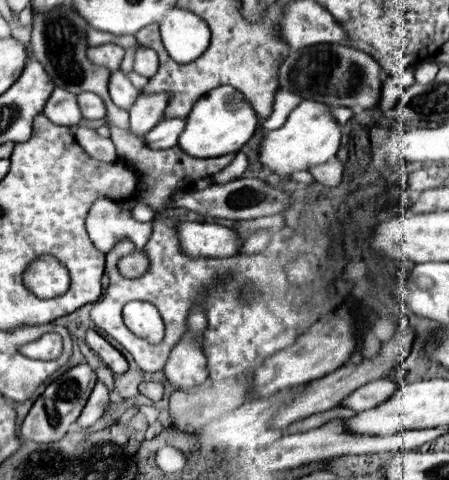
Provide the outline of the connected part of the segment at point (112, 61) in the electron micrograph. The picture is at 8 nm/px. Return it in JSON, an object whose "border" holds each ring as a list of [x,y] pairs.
{"border":[[[102,44],[102,46],[88,48],[86,56],[94,66],[114,72],[120,68],[120,62],[124,58],[124,48],[120,48],[118,44]]]}

